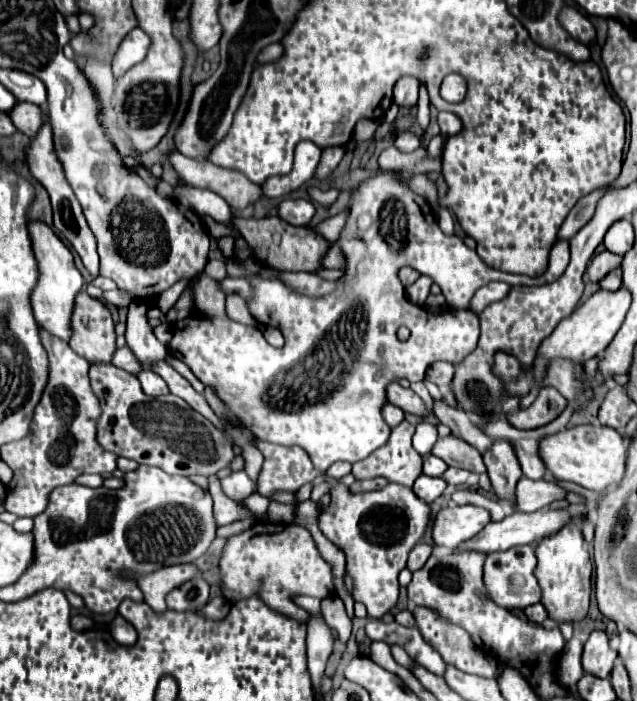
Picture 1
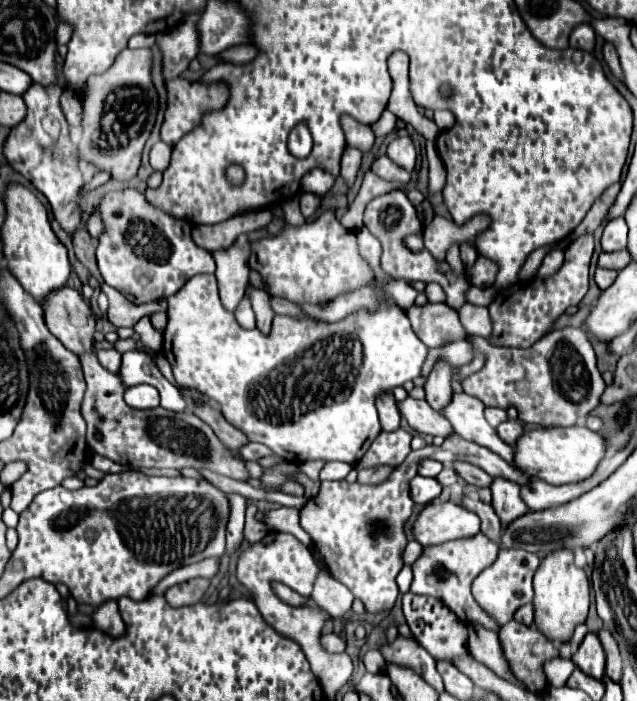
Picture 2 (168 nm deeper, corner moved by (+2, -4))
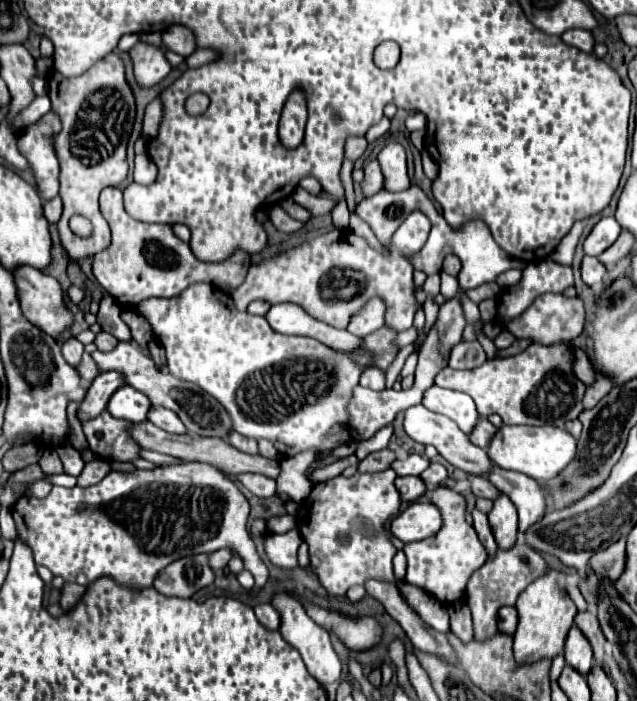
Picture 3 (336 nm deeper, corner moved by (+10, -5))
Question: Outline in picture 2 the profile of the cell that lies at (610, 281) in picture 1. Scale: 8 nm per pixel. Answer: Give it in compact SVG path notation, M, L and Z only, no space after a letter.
M598 268L596 270L596 284L600 286L600 290L606 290L610 288L610 284L614 284L616 280L616 270L604 270L604 268Z

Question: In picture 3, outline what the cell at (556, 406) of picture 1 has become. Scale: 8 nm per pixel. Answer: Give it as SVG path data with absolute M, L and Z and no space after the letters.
M480 419L478 421L478 429L474 429L474 435L470 435L470 441L474 441L474 445L486 449L492 441L492 437L496 435L496 427L488 421L488 419Z

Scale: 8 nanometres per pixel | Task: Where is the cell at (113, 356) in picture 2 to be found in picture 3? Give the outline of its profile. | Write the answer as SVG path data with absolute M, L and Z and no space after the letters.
M84 353L84 357L82 357L82 369L78 369L78 373L80 373L80 377L82 377L84 381L92 383L92 381L96 379L96 375L100 373L100 369L98 369L96 361L94 361L88 353Z

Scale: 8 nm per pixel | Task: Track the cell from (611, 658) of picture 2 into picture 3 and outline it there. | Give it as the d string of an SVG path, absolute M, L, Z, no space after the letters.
M584 611L584 613L578 613L578 615L576 615L576 625L578 625L578 629L586 635L586 639L590 641L590 645L592 645L592 649L594 649L594 657L602 663L606 639L604 639L604 635L602 635L602 629L600 629L600 625L598 625L598 619L596 619L592 613Z

